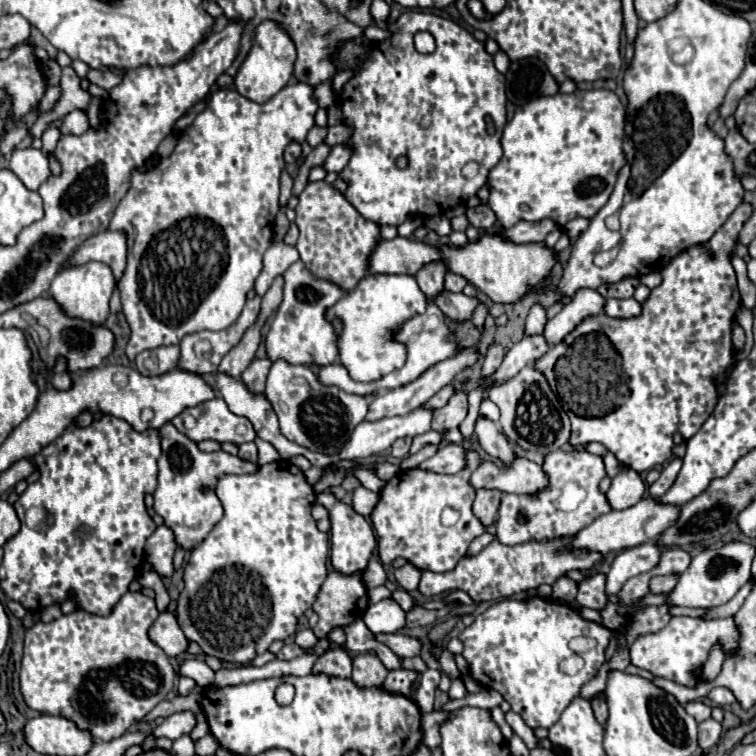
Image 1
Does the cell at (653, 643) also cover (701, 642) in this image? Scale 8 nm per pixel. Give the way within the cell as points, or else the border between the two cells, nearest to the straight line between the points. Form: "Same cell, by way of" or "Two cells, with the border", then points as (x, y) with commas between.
Same cell, by way of (693, 644)

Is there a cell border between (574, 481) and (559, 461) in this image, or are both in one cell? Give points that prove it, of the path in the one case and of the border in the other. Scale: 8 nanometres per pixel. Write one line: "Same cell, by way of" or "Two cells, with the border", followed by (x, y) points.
Same cell, by way of (565, 471)

